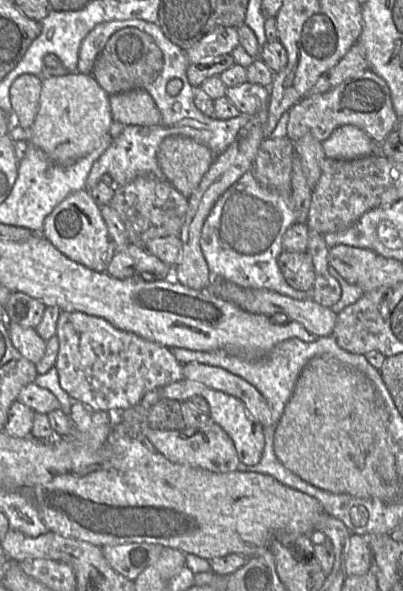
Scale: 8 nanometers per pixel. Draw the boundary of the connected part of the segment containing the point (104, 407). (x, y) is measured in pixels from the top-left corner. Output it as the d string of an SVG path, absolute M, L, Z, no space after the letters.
M61 311L56 335L59 351L55 367L60 386L72 399L82 402L92 411L121 412L137 405L146 393L184 379L183 364L176 359L170 348L120 330L101 317L80 311Z

